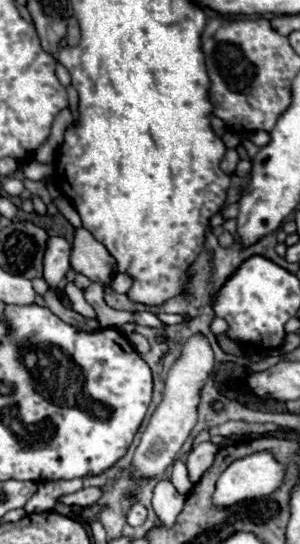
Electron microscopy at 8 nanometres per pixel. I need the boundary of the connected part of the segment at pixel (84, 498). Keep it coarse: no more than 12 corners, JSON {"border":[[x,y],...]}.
{"border":[[90,487],[58,499],[62,505],[92,505],[102,489]]}

